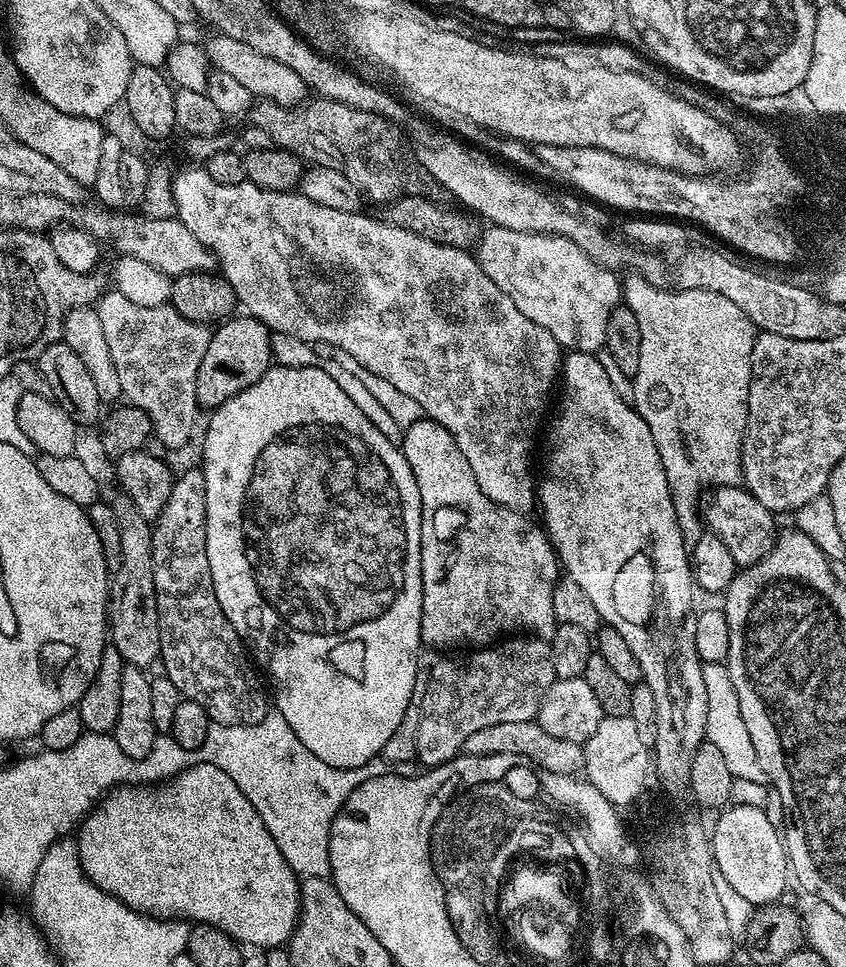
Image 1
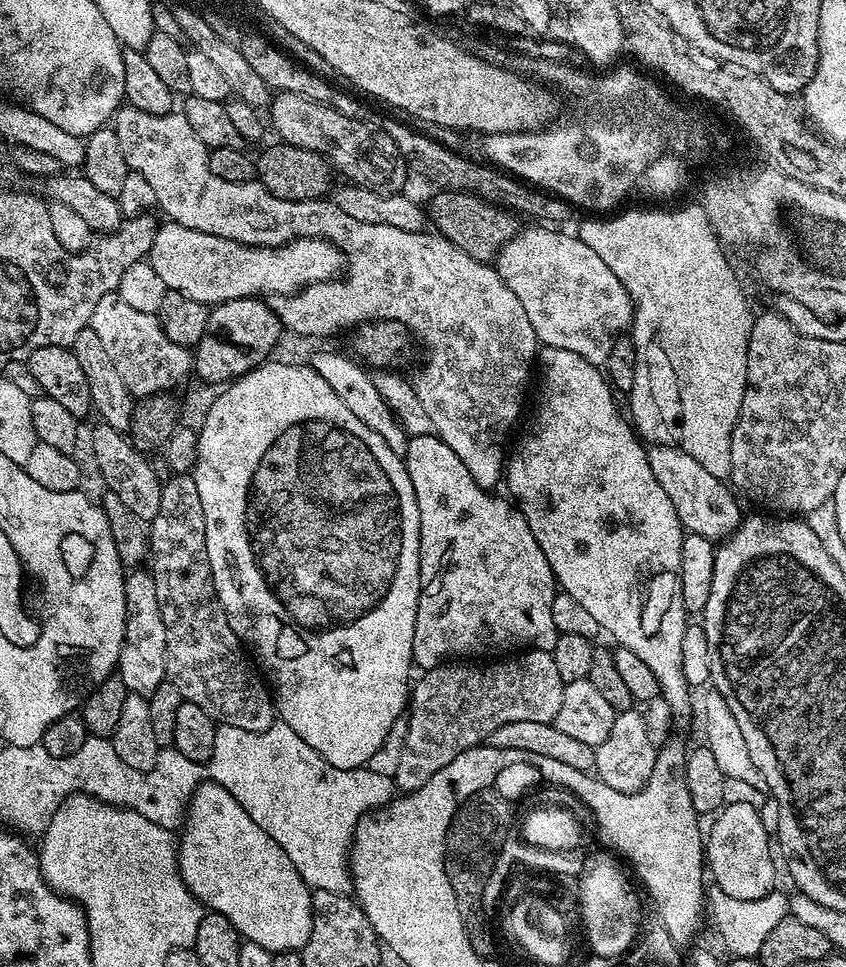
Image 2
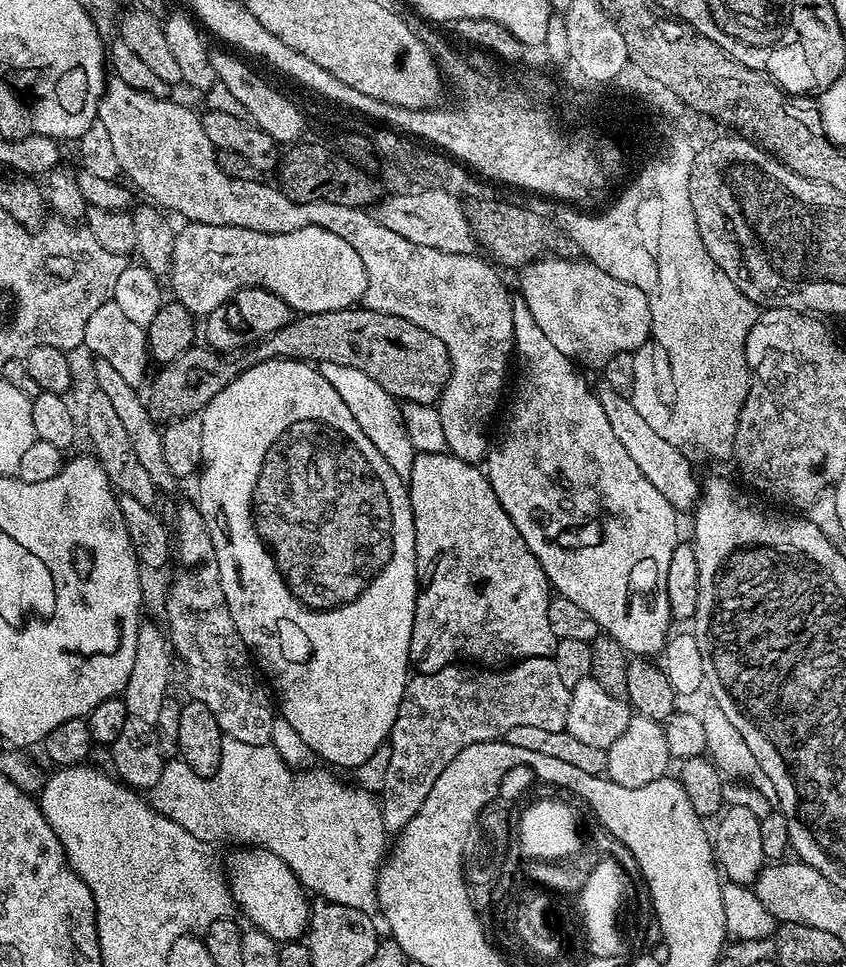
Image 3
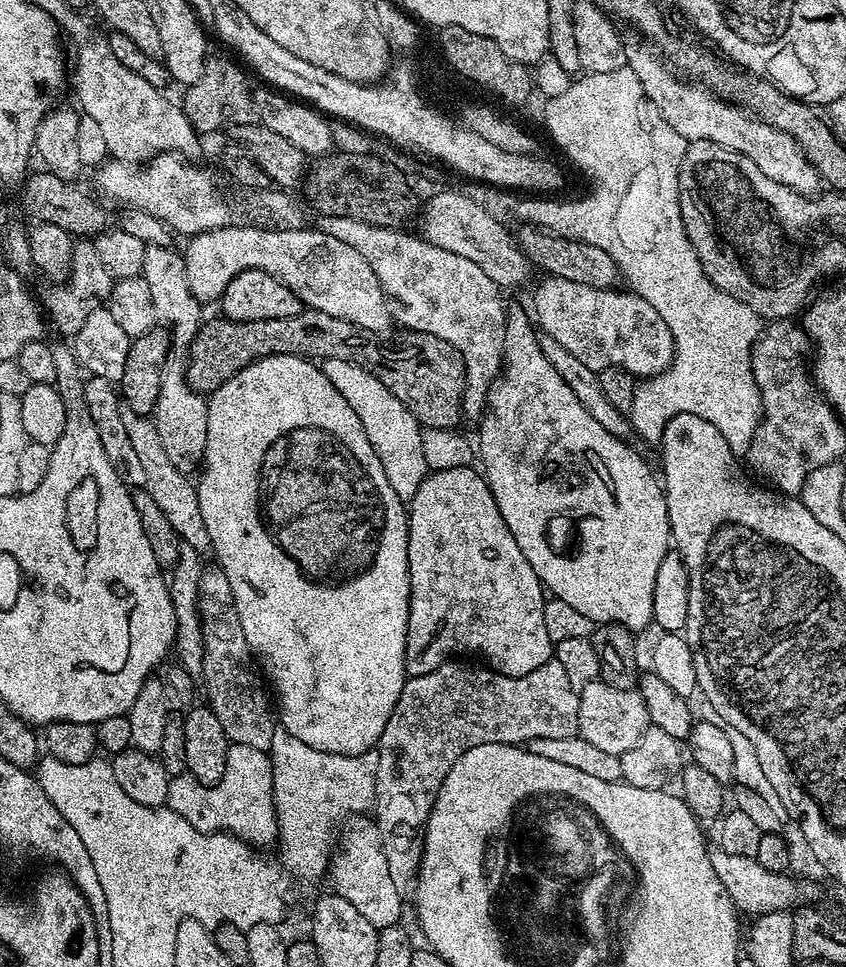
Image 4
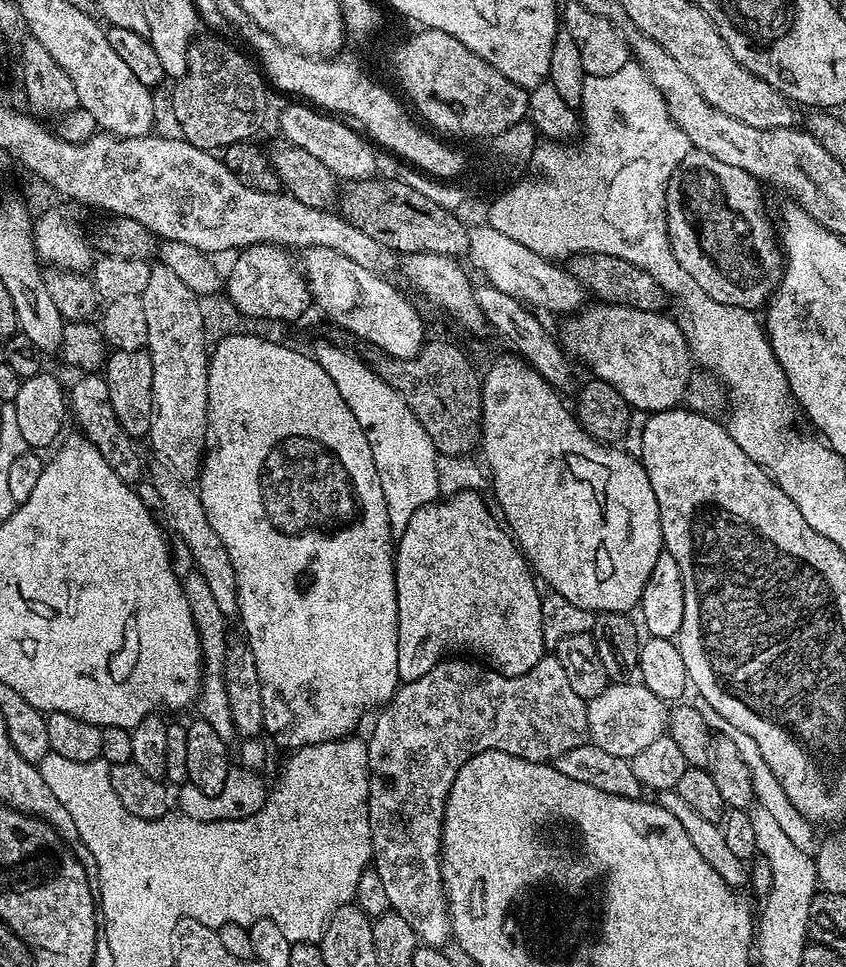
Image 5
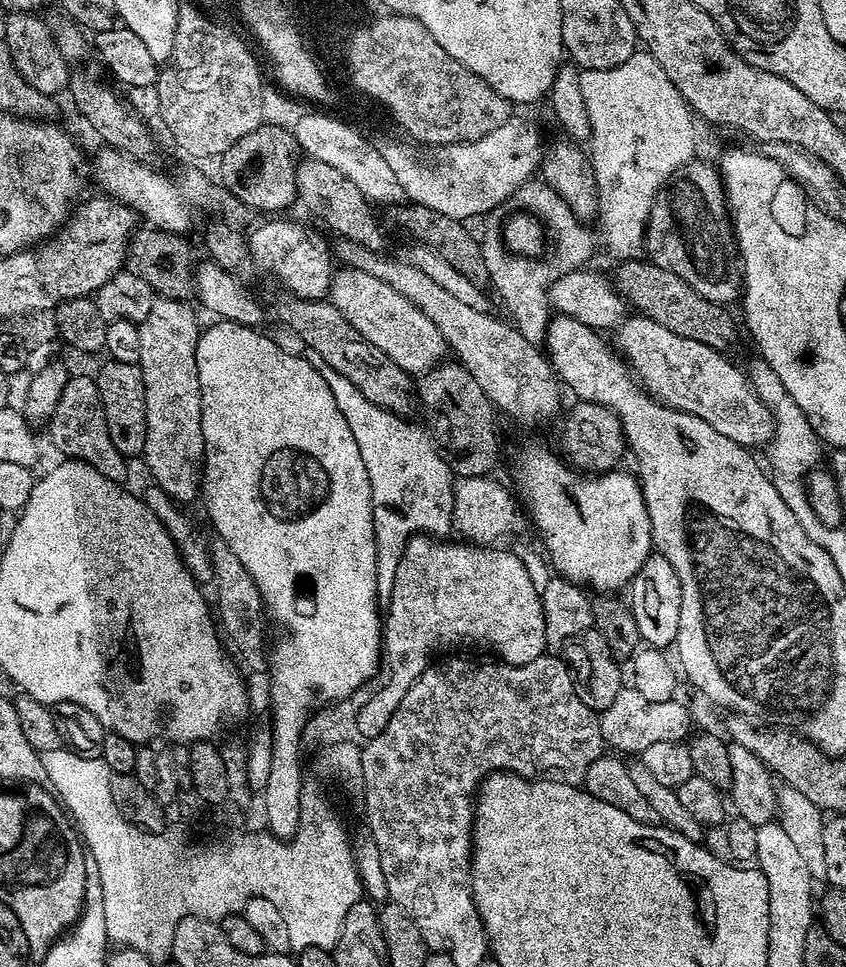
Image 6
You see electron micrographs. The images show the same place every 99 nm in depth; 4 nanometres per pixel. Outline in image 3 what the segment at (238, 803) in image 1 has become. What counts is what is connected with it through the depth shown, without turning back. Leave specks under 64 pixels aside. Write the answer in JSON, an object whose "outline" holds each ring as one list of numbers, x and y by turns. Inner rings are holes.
{"outline":[[244,846,236,851,240,852,226,860,226,879,233,905,244,911,251,927,270,934,270,938,278,942,299,941,308,931,310,900,294,870,278,854,259,846]]}

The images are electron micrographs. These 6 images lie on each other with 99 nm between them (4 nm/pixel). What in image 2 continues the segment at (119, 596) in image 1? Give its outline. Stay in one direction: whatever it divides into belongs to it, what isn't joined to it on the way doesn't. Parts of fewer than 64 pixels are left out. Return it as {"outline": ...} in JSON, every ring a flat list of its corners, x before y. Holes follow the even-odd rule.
{"outline":[[129,571,124,578,123,593,126,598,126,634,122,642,118,675,129,692,147,698,158,690,166,678,166,626,162,622,162,609,158,607,151,571]]}

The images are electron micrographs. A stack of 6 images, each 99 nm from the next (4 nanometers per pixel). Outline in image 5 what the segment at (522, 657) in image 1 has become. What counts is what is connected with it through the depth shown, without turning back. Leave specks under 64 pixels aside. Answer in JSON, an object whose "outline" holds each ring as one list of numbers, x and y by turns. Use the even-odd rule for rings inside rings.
{"outline":[[545,654,538,662,538,666,534,666,534,670,526,670,526,674,522,674,521,676,503,676,502,674,495,672,493,668,489,668,472,658,445,658,441,660,439,664,434,665,429,672,422,674,422,678,418,678,409,684,401,683,399,687,397,687,396,693,392,695,391,700,379,709,378,715,380,715,380,717,377,718,376,725,372,728,372,737,367,737,366,740,368,745,368,817,370,818,370,834,372,835,372,859,374,861,374,871,378,874,378,878,382,878,382,887,386,889,386,898,388,899,389,909,396,912,402,918,406,918,406,922,410,922,410,926,416,931,417,937,419,937,425,945,444,946,444,943,446,943,447,940,450,940,450,937,452,936,452,920,448,916,448,898,444,890,444,881,440,878,440,839,442,838,442,830,444,829,444,811,446,810,448,791,450,790,450,786,454,786,454,778,458,774,458,770,470,757,479,752,505,752,506,754,521,756,527,760,548,762,566,750,574,750,574,746,582,746,589,739,588,705,585,700,578,698,578,694,574,694,574,690,570,686,570,681,566,679,566,670,562,670,562,662,558,662,555,655,552,654]]}

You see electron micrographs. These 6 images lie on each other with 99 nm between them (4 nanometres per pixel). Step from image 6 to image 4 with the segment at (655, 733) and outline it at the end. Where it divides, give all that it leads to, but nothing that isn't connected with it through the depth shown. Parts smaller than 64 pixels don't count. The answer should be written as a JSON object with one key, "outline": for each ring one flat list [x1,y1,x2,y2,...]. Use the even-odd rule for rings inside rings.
{"outline":[[599,679,579,689,579,693,578,734,586,742,598,746,598,750,606,750,606,754,621,756,638,742,638,738,642,738,642,734,650,726,646,702,642,702,642,694,636,688,618,690]]}

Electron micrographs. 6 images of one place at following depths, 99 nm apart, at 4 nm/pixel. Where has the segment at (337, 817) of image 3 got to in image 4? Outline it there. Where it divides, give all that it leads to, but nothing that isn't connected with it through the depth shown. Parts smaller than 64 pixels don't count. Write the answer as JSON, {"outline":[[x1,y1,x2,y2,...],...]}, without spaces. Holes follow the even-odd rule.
{"outline":[[229,743,226,770,217,784,209,786,187,774,171,777,166,807,174,810,174,814,182,814,194,830,229,832,253,846,275,845,278,840,272,797,272,761,267,752,254,750,254,746],[356,818,352,822,339,837,338,847,326,873,327,883,332,883,331,891,335,895,346,898,346,902,352,903,360,913,366,914,370,926,377,930,395,928,401,923,400,915,404,912,404,904,400,901,402,889,394,886,394,878,390,878,390,866,386,866,380,831,368,818]]}

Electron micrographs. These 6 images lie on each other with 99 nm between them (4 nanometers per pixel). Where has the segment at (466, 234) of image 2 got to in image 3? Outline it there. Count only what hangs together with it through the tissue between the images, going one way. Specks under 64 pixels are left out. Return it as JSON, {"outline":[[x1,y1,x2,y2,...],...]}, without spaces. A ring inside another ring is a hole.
{"outline":[[493,198,471,201,466,211,472,233,476,235,477,245,481,249,485,248,489,252,487,255,497,265,505,264,508,268,519,270,524,265,549,254,569,258,577,255,576,243,567,234,561,232,553,221,551,224,542,213,535,212,532,208,523,208,520,204,507,204,504,200]]}

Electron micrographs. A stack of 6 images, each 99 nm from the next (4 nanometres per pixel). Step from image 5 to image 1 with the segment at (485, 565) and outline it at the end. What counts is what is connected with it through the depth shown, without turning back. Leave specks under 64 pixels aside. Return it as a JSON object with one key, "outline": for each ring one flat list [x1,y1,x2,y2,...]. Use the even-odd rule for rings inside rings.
{"outline":[[422,418,418,422,414,422,414,426,405,428,402,451,418,482,420,509,422,510,420,549,422,550,422,610,424,613,420,623,421,641,427,647,429,644,432,648,460,648,463,644,491,646,509,634,527,634,532,638,551,641,558,623,554,614,554,586,558,579,558,561,556,549,548,540,548,533,535,519,533,519,534,521,528,520,532,518,529,518,525,513,503,508,500,504,490,502,490,498,486,498,486,494,482,494,482,490,474,478,474,470,470,470,470,462,466,462,466,458,462,458,462,450,458,450,458,442,454,442,450,430,446,430,438,422]]}

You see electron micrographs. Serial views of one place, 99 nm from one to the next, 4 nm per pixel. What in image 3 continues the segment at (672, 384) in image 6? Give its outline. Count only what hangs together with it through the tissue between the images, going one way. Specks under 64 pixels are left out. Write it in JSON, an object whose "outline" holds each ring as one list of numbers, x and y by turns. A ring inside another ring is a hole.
{"outline":[[549,254,549,255,546,255,546,256,540,257,539,260,532,261,531,264,524,265,523,268,519,269,518,276,520,276,520,288,518,288,518,294,526,302,526,306,528,307,528,309,530,310,530,314,534,318,534,322,538,322,538,330,542,330,542,334,546,334,546,338,550,338,550,342,552,343,552,345,554,345,554,347,556,347,556,349,562,350,562,354,566,354,572,360,575,360,577,365,585,366,584,364,589,364,590,367,596,368,596,370,603,369,604,364,606,362,610,362,610,358,614,358,614,354,616,352,631,352,631,353,633,353,633,352,636,351,636,349,642,347,643,344,648,343,648,341,651,337,651,334,652,334,652,319,650,318,650,302,646,302,646,294,642,294,642,290,638,290,638,286,634,286,630,282,622,282,618,278,614,278,610,274,606,274,606,270,602,270,598,266,594,266,590,261,588,261,586,259,569,258,569,257,566,257,566,256,554,256,554,255]]}

